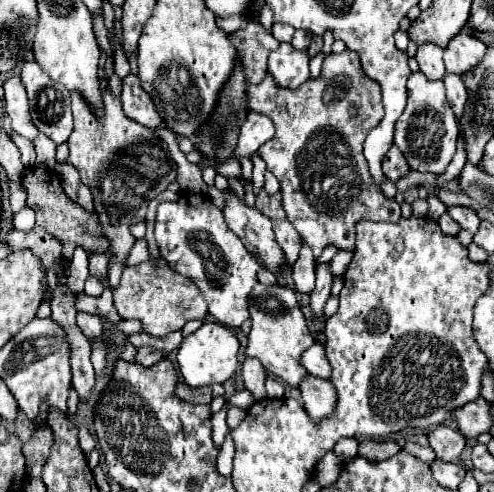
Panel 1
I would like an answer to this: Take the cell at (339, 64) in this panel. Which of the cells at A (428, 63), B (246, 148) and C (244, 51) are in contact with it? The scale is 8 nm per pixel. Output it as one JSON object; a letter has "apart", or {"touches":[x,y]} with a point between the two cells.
{"A":"apart","B":{"touches":[272,124]},"C":{"touches":[259,82]}}

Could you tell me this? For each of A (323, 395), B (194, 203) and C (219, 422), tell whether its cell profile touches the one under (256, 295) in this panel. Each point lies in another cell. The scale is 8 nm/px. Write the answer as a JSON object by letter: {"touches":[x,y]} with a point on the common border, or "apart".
{"A":{"touches":[301,380]},"B":{"touches":[248,299]},"C":"apart"}

